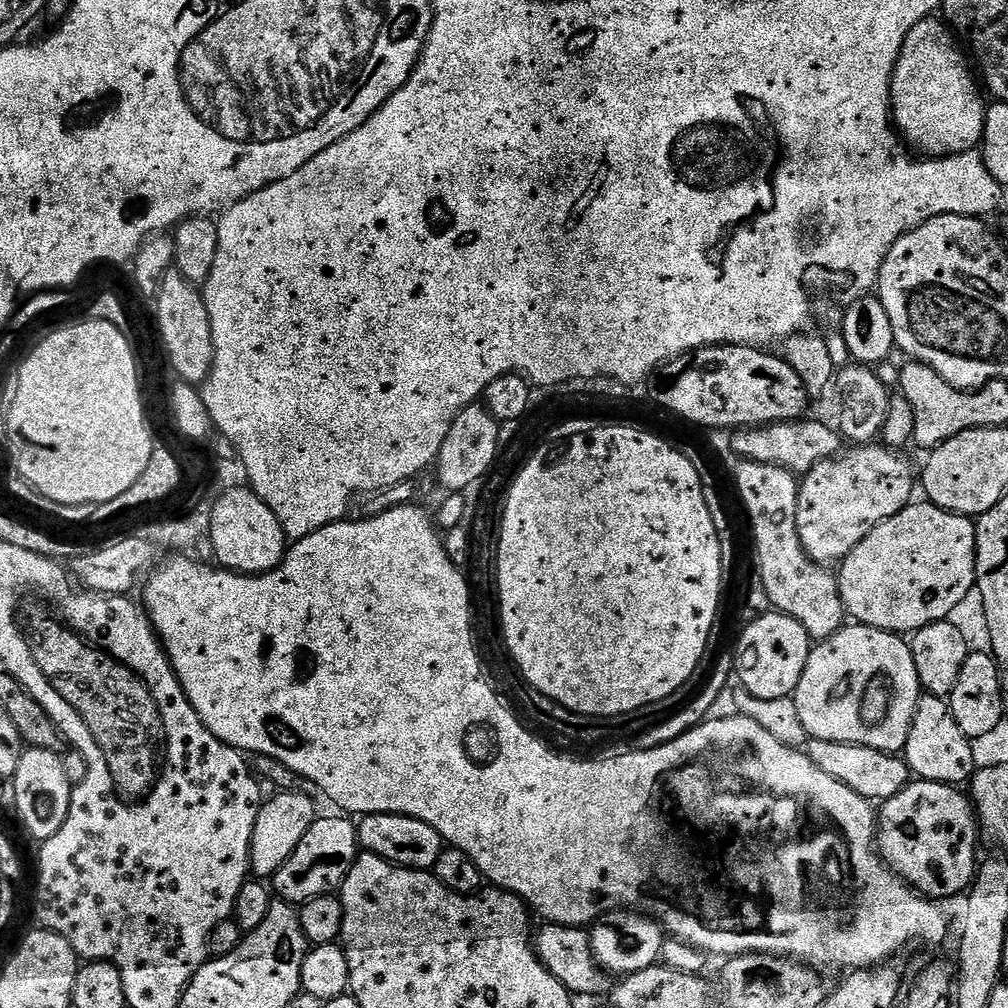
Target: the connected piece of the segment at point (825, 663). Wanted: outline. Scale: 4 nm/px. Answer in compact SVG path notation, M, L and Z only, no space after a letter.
M852 622L813 647L806 670L802 670L794 699L798 706L798 718L802 718L802 726L806 726L811 739L900 754L908 741L921 695L920 679L918 670L914 670L914 654L909 641L895 632L883 632Z

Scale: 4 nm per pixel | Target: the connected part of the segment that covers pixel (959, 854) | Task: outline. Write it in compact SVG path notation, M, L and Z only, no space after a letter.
M913 779L894 798L883 801L878 808L876 847L880 859L901 876L921 896L944 902L947 896L967 893L976 878L978 859L976 843L982 840L982 829L976 819L976 809L969 797L960 793L959 787L939 784L933 780Z

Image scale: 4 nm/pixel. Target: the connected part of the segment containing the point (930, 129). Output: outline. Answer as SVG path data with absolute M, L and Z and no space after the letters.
M930 15L918 22L918 26L910 30L910 34L906 34L906 42L892 75L892 119L899 135L916 144L920 151L917 153L928 158L939 158L979 149L989 113L989 109L984 108L980 92L982 93L982 88L970 67L969 57L962 51L953 29L943 19Z

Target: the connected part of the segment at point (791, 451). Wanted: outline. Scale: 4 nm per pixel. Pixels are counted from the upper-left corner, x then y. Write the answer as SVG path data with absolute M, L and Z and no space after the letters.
M811 418L787 420L781 424L763 424L761 428L742 428L731 433L730 448L737 451L740 459L763 464L782 466L787 472L803 474L818 462L831 460L842 451L842 436L822 426Z

